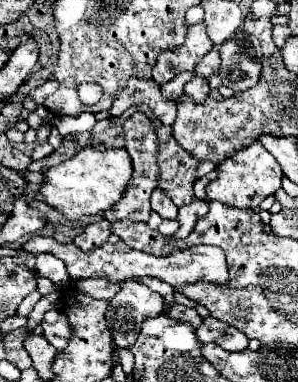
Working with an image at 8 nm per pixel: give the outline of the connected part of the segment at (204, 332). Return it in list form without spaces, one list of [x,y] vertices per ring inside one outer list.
[[[206,317],[196,329],[196,335],[202,343],[216,343],[226,351],[242,351],[248,347],[248,339],[238,329],[214,317]]]

